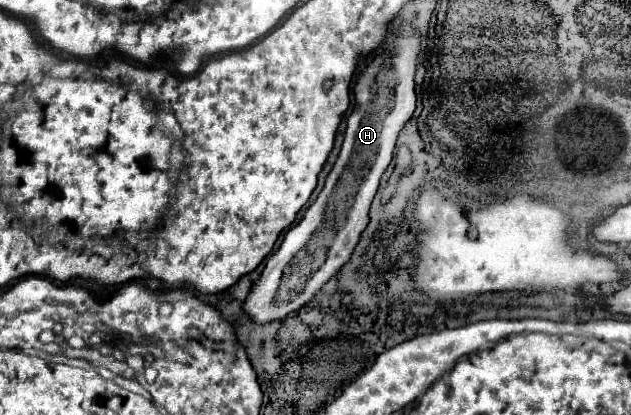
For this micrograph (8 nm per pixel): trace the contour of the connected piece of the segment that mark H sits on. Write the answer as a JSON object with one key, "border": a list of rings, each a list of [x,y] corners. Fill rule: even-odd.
{"border":[[[399,34],[395,48],[391,52],[385,52],[381,56],[375,56],[375,60],[361,72],[357,84],[355,84],[355,108],[351,116],[347,118],[347,130],[345,130],[345,140],[339,152],[339,158],[329,172],[323,190],[319,192],[317,200],[305,210],[303,218],[285,234],[283,244],[279,250],[267,260],[259,280],[253,284],[251,294],[243,302],[243,312],[255,322],[255,324],[271,324],[275,320],[283,320],[285,316],[297,312],[303,308],[339,270],[345,266],[359,242],[361,232],[369,224],[369,206],[371,200],[379,188],[381,176],[385,168],[391,162],[393,148],[397,134],[401,132],[403,124],[411,118],[415,110],[415,58],[417,58],[417,34]],[[291,262],[291,282],[285,280],[285,268]]]}

